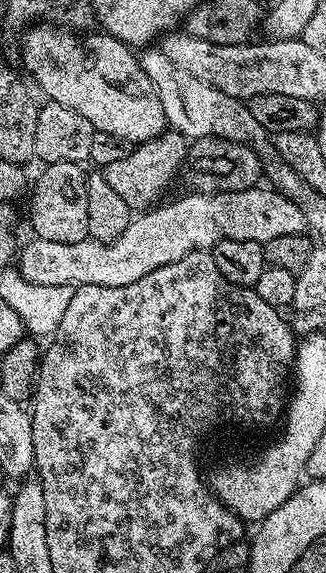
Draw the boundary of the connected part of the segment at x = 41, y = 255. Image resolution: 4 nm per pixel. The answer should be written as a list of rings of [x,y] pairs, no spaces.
[[[257,186],[239,192],[191,191],[179,200],[167,199],[135,215],[128,230],[112,242],[87,238],[65,244],[31,239],[31,244],[20,252],[21,279],[40,286],[128,286],[128,282],[140,282],[144,274],[160,270],[160,266],[180,262],[180,258],[193,252],[213,249],[221,240],[255,240],[264,245],[284,234],[305,233],[308,225],[302,207],[273,187],[265,187]]]

